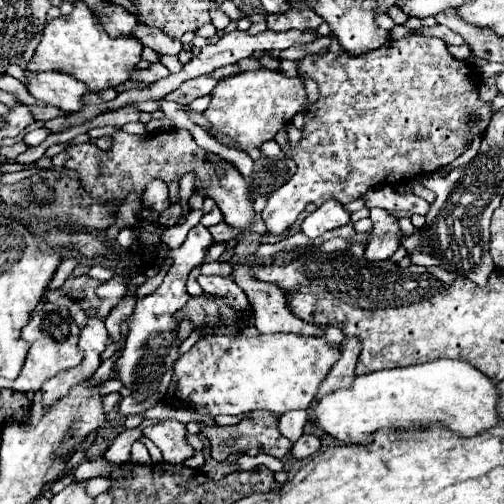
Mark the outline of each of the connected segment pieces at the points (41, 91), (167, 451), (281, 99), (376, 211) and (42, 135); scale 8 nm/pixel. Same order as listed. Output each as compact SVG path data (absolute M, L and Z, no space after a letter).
M27 72L29 94L47 106L57 106L63 112L75 112L85 106L89 88L81 80L61 72Z
M163 420L153 426L147 426L143 428L143 436L147 436L163 452L163 458L171 464L185 462L193 456L193 448L185 442L185 424L177 420Z
M259 68L253 72L239 72L235 76L219 80L213 88L211 102L203 116L209 122L209 130L215 134L229 136L235 150L251 150L261 148L263 142L273 140L273 136L291 122L291 118L303 110L305 104L305 88L299 78L289 78L281 70Z
M371 208L371 220L373 220L373 234L375 240L371 240L367 244L365 250L365 260L369 262L379 262L379 260L387 260L391 258L391 254L399 248L399 224L393 216L389 216L385 210L381 208Z
M39 128L37 130L27 133L24 138L24 142L29 147L35 147L38 146L41 142L43 142L49 134L51 134L49 130L45 130L45 128Z

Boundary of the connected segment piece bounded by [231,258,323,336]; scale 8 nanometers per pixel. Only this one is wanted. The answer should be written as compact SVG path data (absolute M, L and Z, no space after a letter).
M257 258L253 262L237 262L231 270L233 280L245 290L249 304L253 308L253 316L255 316L255 328L263 334L275 334L275 332L293 332L293 334L303 334L303 336L323 336L323 330L315 324L309 324L301 318L297 318L293 312L287 312L287 298L283 294L283 290L277 284L271 282L261 282L255 276L255 268L263 266L263 258Z

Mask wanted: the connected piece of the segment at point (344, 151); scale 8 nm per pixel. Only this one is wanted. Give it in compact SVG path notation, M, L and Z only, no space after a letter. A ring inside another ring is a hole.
M415 34L411 38L391 40L387 46L363 54L363 58L347 58L347 54L333 56L331 52L323 56L311 54L299 60L297 66L319 84L321 98L303 112L307 120L303 138L291 152L297 172L269 196L261 212L267 234L273 236L281 236L289 230L309 202L317 206L327 200L347 204L363 196L369 188L401 184L417 174L435 172L451 164L465 152L465 142L475 134L483 134L491 120L489 104L481 102L477 96L473 66L453 58L441 38ZM471 112L477 112L477 122L471 122Z

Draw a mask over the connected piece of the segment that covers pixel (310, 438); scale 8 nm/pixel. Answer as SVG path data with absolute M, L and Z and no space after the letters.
M303 434L303 436L293 444L291 454L301 460L301 458L313 456L315 452L319 452L319 448L321 448L321 440L319 440L315 434Z

